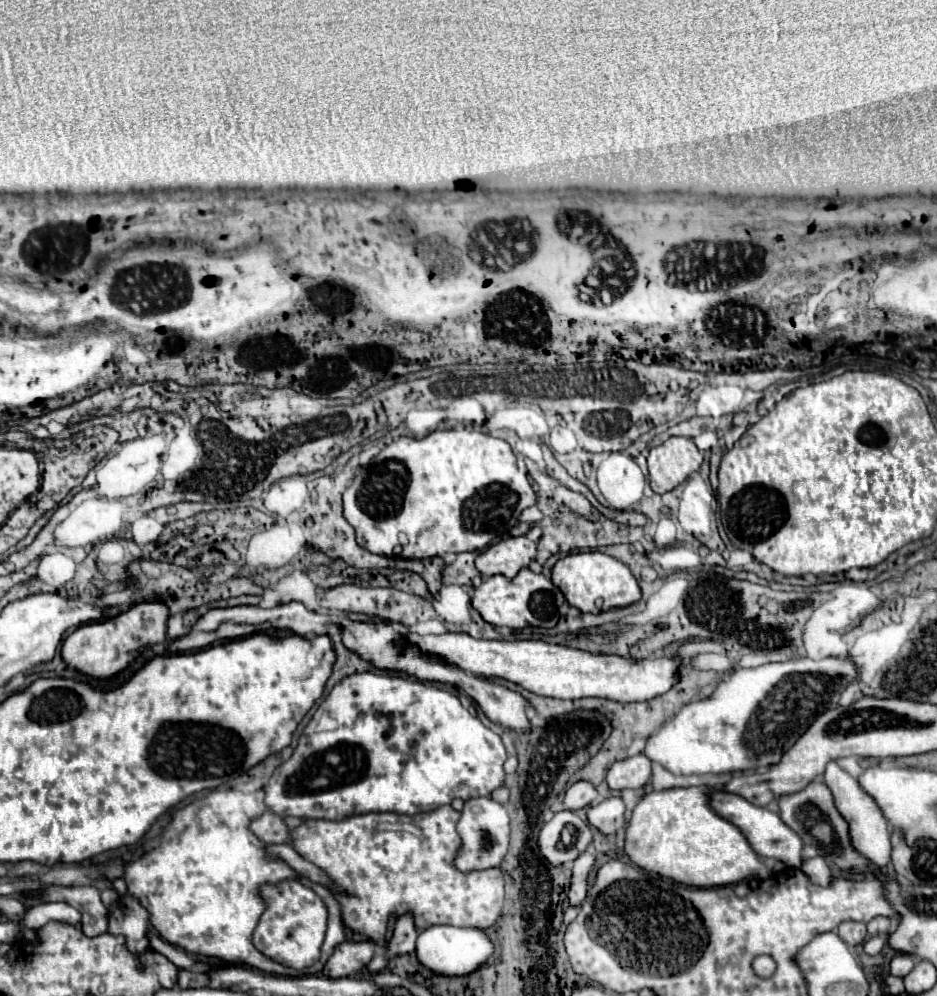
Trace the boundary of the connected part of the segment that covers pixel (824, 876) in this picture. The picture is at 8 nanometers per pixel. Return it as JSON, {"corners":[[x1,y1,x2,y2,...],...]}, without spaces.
{"corners":[[802,862,800,870,816,884,816,886,830,886,832,870,826,862]]}

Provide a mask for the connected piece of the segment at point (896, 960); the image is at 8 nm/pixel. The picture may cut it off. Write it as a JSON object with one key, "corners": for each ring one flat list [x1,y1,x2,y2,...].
{"corners":[[898,952,898,954,894,954,892,960,890,960,890,974,904,978,904,976,914,968,914,962,916,962,914,956]]}

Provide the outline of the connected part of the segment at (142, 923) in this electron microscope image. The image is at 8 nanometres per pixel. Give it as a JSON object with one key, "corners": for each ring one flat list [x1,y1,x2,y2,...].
{"corners":[[124,896,120,904,110,910,108,932,126,936,126,946,130,952,142,952,150,948,146,940,146,930,148,930,148,914,136,898]]}

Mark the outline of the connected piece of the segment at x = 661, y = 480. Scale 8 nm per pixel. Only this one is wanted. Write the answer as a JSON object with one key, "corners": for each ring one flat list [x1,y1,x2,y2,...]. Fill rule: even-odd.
{"corners":[[668,438,648,454,650,486,654,492,664,494,682,484,692,472,698,472,700,464,702,452,692,438]]}

